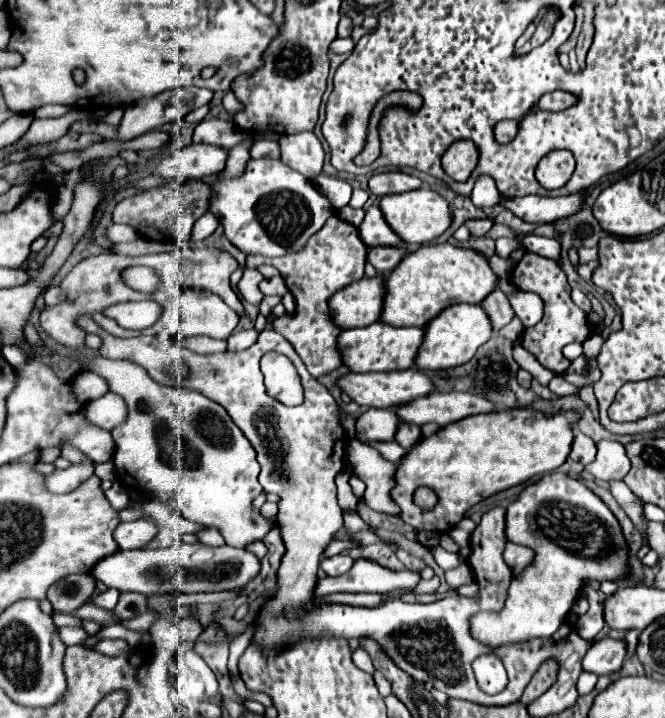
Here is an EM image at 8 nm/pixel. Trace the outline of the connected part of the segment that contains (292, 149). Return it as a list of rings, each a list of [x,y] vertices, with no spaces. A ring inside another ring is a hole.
[[[302,131],[296,135],[282,135],[280,137],[280,147],[282,147],[282,161],[300,171],[304,177],[312,179],[318,175],[318,161],[322,163],[322,143],[312,131]]]

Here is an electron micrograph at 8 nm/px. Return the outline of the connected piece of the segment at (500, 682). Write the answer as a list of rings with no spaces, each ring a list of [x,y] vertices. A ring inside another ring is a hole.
[[[482,655],[472,663],[472,669],[479,688],[489,695],[502,692],[508,684],[504,665],[496,659],[496,655]]]

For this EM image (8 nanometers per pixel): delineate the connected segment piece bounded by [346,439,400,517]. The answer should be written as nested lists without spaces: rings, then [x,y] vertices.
[[[356,439],[348,441],[346,445],[346,461],[352,471],[366,483],[366,505],[374,511],[398,517],[400,507],[390,497],[390,491],[396,485],[394,475],[398,465],[386,461],[374,447],[364,445]]]

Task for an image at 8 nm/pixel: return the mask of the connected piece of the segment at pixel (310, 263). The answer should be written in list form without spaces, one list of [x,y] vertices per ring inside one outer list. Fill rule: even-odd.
[[[332,215],[332,219],[328,219],[328,223],[316,235],[312,235],[300,251],[290,253],[290,257],[246,257],[246,265],[250,269],[256,269],[262,263],[274,265],[284,277],[286,287],[294,295],[296,313],[278,317],[274,321],[274,329],[278,329],[280,335],[284,335],[292,343],[294,351],[300,355],[312,377],[320,377],[342,365],[342,355],[338,351],[338,335],[342,333],[342,329],[332,323],[328,299],[354,279],[364,277],[366,245],[358,235],[360,233],[354,225],[342,221],[338,215]]]

